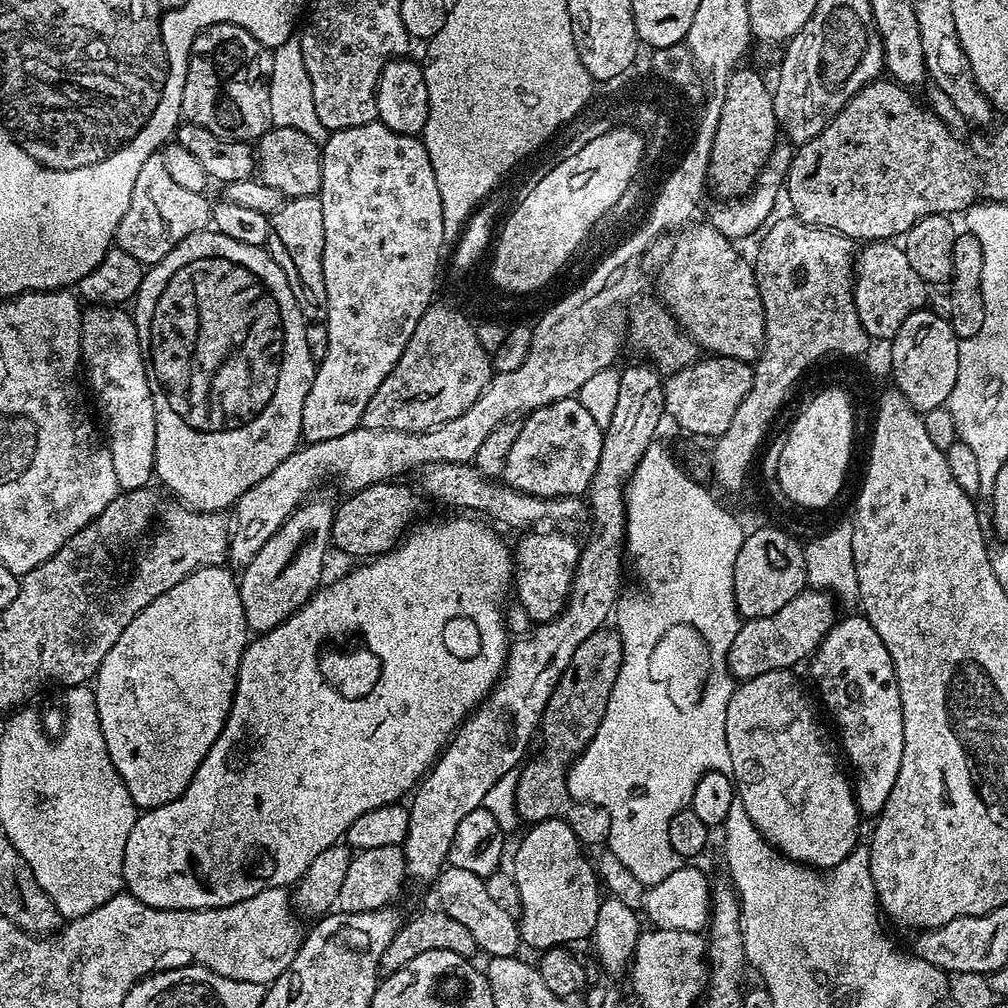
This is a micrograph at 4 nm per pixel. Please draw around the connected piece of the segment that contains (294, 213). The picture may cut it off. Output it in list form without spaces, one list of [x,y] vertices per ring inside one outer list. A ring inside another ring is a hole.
[[[319,195],[294,196],[285,199],[284,204],[270,218],[266,251],[286,274],[294,302],[308,322],[324,322],[328,318],[328,299],[324,281],[324,227]]]

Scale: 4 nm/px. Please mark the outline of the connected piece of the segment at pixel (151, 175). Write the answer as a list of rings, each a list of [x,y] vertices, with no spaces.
[[[157,154],[142,162],[142,170],[138,170],[138,178],[134,178],[134,194],[130,194],[130,206],[126,206],[126,214],[116,227],[115,247],[126,250],[130,258],[138,258],[145,266],[156,264],[178,242],[182,242],[190,234],[205,231],[210,224],[210,200],[204,192],[185,190],[179,182],[166,170],[163,155]]]

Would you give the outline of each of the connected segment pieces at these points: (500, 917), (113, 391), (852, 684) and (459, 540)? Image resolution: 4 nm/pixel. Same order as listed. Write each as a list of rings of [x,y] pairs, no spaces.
[[[451,866],[436,877],[434,889],[440,899],[439,911],[450,914],[457,922],[462,922],[470,934],[474,934],[474,942],[481,953],[488,952],[493,956],[516,956],[519,948],[522,948],[520,938],[520,926],[515,915],[512,916],[492,897],[492,892],[487,888],[485,877],[478,874],[470,874],[470,870],[458,870]]]
[[[92,306],[83,313],[80,325],[84,372],[94,394],[115,476],[121,489],[145,487],[156,470],[156,411],[145,372],[144,353],[138,342],[135,319],[123,309]]]
[[[856,614],[837,619],[812,653],[811,664],[820,700],[836,719],[844,739],[843,755],[846,760],[848,755],[850,768],[852,763],[856,806],[861,817],[875,818],[886,806],[886,798],[894,790],[894,778],[898,778],[898,766],[902,766],[904,723],[894,662],[882,638],[878,638],[878,630],[863,614]]]
[[[456,514],[453,516],[456,516],[453,520],[434,520],[430,524],[422,524],[418,528],[413,527],[392,551],[384,553],[383,556],[378,556],[361,563],[364,564],[361,568],[356,568],[353,572],[346,573],[341,580],[336,580],[333,584],[325,583],[323,587],[313,595],[312,599],[298,609],[289,620],[285,620],[284,623],[278,625],[276,628],[270,629],[269,632],[257,635],[255,639],[249,643],[248,647],[244,650],[244,657],[240,663],[240,672],[236,675],[236,696],[232,700],[232,709],[226,718],[222,734],[216,739],[214,746],[210,746],[206,758],[202,758],[202,762],[190,782],[190,786],[186,786],[186,790],[177,800],[171,800],[157,808],[149,808],[141,811],[139,815],[137,815],[134,826],[130,830],[130,838],[126,838],[124,883],[130,895],[134,898],[138,898],[143,904],[151,908],[198,910],[202,912],[205,908],[221,908],[222,906],[237,904],[246,898],[254,898],[254,894],[262,894],[262,890],[266,890],[267,888],[288,888],[289,886],[295,885],[304,877],[306,870],[310,866],[310,862],[314,862],[314,858],[318,858],[318,854],[322,854],[322,850],[326,850],[326,846],[337,843],[337,841],[347,833],[350,822],[354,822],[354,818],[358,818],[370,810],[378,810],[378,806],[401,803],[401,801],[405,799],[403,796],[406,795],[405,797],[407,797],[409,793],[419,785],[429,769],[439,760],[444,749],[448,747],[449,741],[455,736],[460,725],[480,707],[480,703],[482,703],[484,699],[488,697],[489,692],[495,688],[497,680],[500,679],[500,673],[504,671],[504,663],[508,657],[510,647],[510,635],[508,636],[507,630],[504,629],[504,616],[500,613],[500,603],[503,602],[504,595],[506,595],[507,592],[509,595],[510,589],[514,584],[513,549],[511,547],[507,548],[507,546],[504,545],[503,538],[495,532],[497,529],[489,526],[483,519],[469,518],[464,514]]]

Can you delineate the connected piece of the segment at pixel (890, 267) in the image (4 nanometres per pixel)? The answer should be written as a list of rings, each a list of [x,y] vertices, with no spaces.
[[[872,242],[854,260],[852,293],[858,310],[858,318],[873,340],[891,341],[902,330],[902,322],[919,308],[925,307],[929,285],[910,266],[903,247],[896,242]]]

